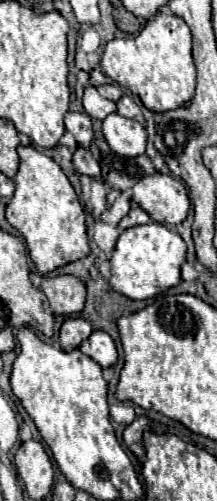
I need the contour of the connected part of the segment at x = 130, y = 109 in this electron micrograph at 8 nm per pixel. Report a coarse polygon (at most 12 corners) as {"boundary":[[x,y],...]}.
{"boundary":[[124,95],[118,103],[122,117],[144,123],[142,109]]}

